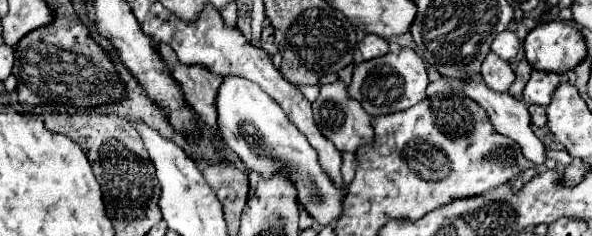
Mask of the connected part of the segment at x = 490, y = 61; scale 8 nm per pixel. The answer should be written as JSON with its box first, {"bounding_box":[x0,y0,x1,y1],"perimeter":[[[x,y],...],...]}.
{"bounding_box":[481,53,515,91],"perimeter":[[[489,53],[481,65],[481,77],[487,83],[489,89],[493,91],[507,91],[509,85],[513,83],[515,73],[511,71],[509,61],[503,61],[495,53]]]}

